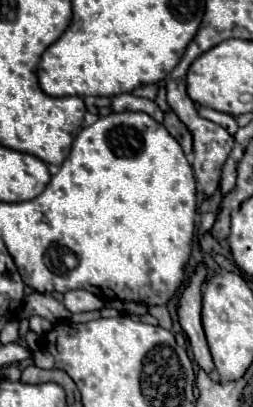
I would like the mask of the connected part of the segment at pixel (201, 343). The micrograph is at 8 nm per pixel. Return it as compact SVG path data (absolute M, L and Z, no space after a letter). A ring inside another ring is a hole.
M198 263L188 285L184 287L184 291L180 293L178 305L176 305L176 313L178 313L178 321L184 329L184 333L188 335L190 347L192 347L192 355L194 361L198 363L200 369L204 369L208 373L208 377L212 381L220 381L218 371L212 363L208 345L206 345L206 337L202 331L202 323L200 323L200 309L202 309L202 285L204 279L208 275L208 267L204 263Z

